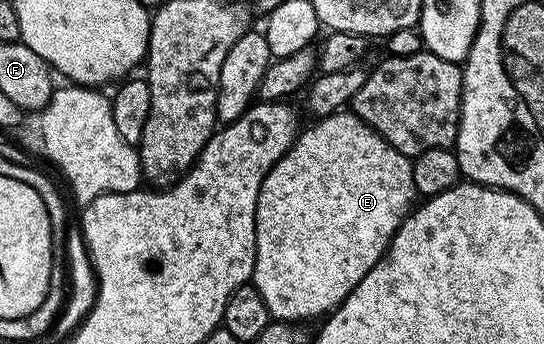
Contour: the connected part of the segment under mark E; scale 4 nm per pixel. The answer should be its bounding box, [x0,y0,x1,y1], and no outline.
[253,110,417,322]

